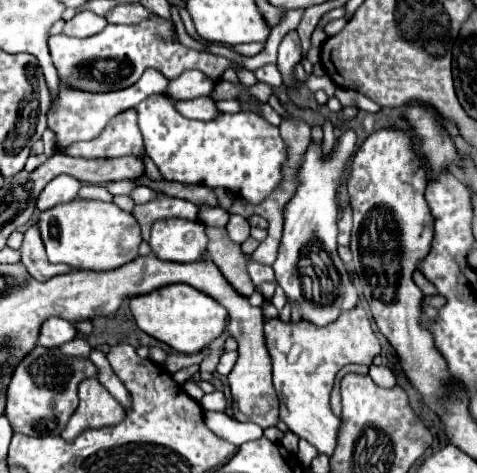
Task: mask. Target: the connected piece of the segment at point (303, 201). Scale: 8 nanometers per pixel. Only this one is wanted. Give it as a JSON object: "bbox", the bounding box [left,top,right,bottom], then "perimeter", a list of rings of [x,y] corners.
{"bbox":[272,127,358,325],"perimeter":[[[346,127],[340,139],[334,143],[330,155],[322,155],[322,143],[310,139],[310,145],[304,153],[302,167],[296,177],[299,181],[294,197],[284,207],[284,231],[280,241],[278,259],[272,269],[276,273],[278,285],[286,291],[290,301],[300,301],[302,317],[314,325],[332,323],[342,311],[352,309],[358,303],[356,287],[348,277],[348,267],[336,253],[336,223],[338,223],[338,205],[336,193],[342,185],[344,171],[356,147],[356,131]]]}

